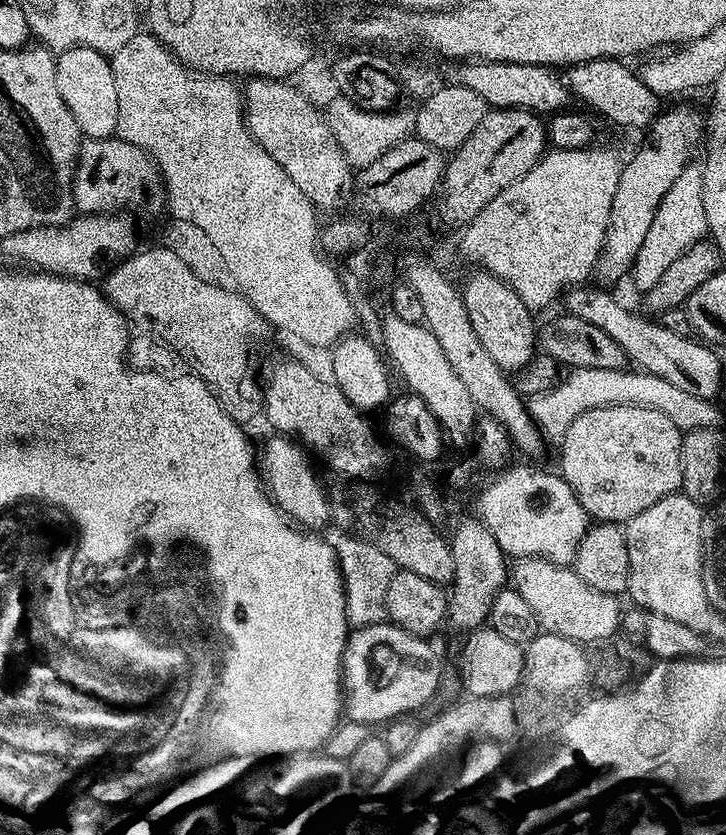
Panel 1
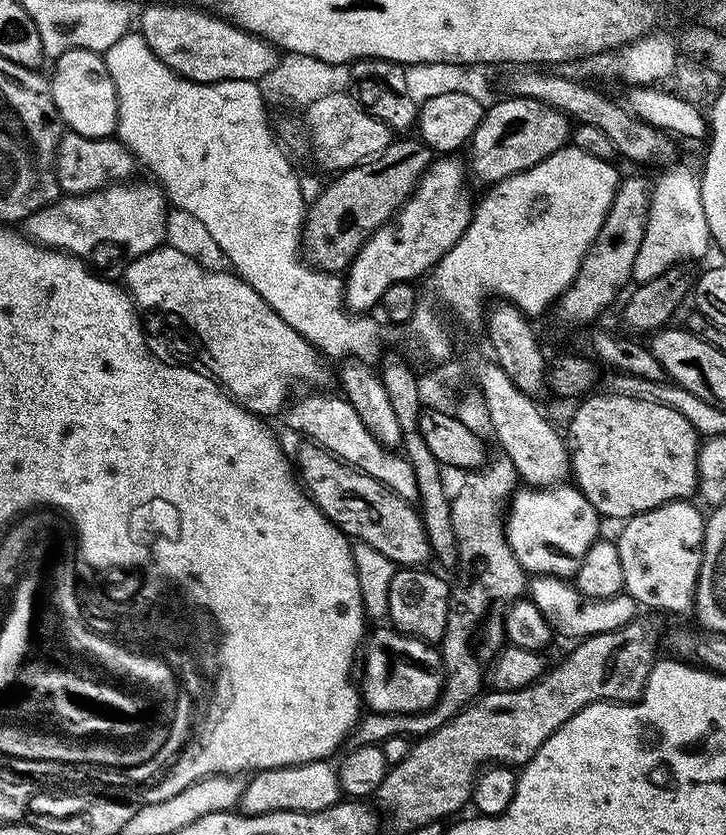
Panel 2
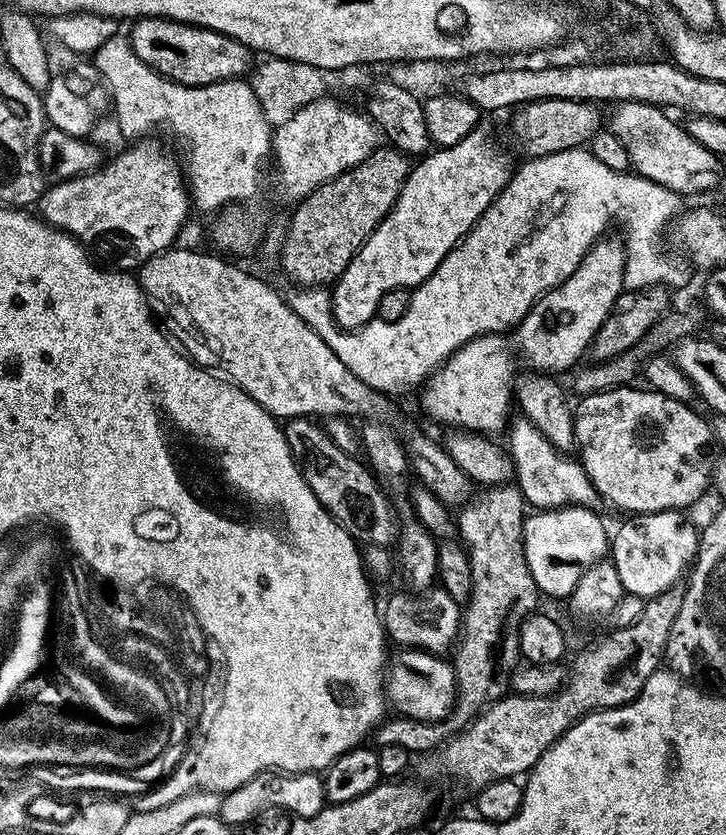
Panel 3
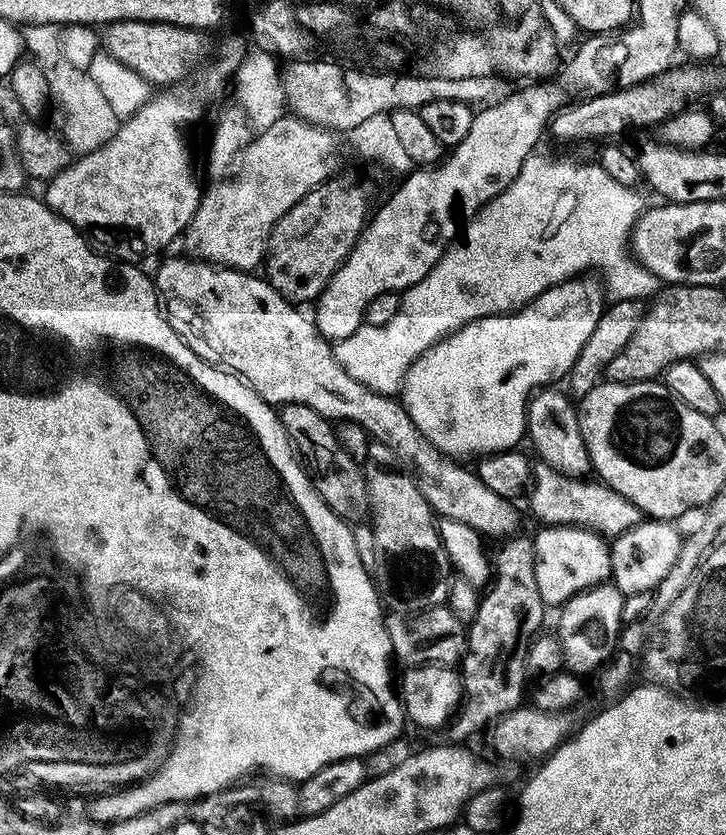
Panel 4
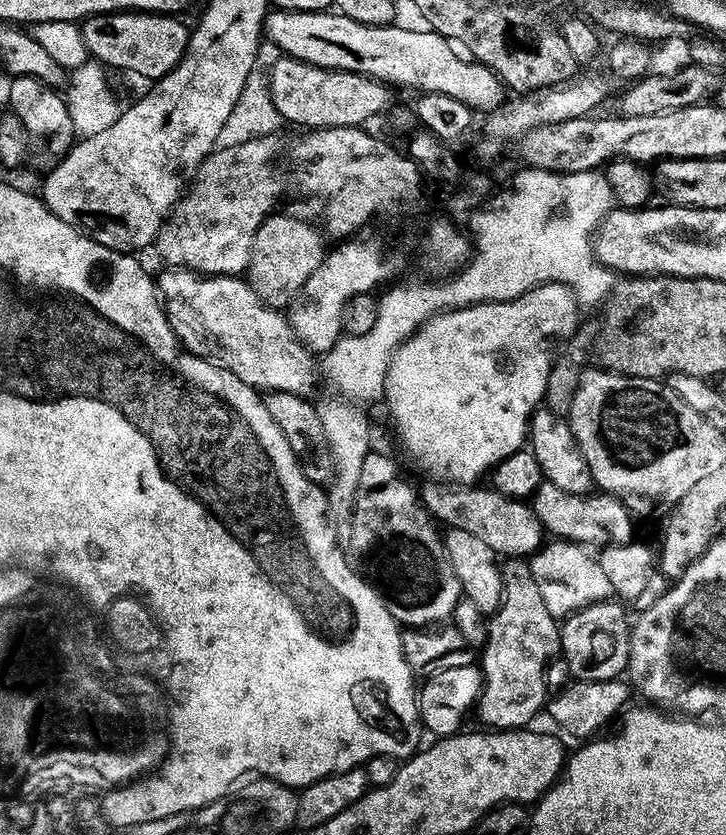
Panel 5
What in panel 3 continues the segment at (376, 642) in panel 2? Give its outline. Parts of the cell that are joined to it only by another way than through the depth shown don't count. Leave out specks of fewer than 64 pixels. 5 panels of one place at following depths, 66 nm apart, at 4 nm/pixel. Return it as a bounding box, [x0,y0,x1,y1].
[386,650,456,720]

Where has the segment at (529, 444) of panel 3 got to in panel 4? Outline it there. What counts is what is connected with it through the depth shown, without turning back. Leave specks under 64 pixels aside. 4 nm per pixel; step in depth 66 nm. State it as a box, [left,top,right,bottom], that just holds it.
[530,462,634,538]

